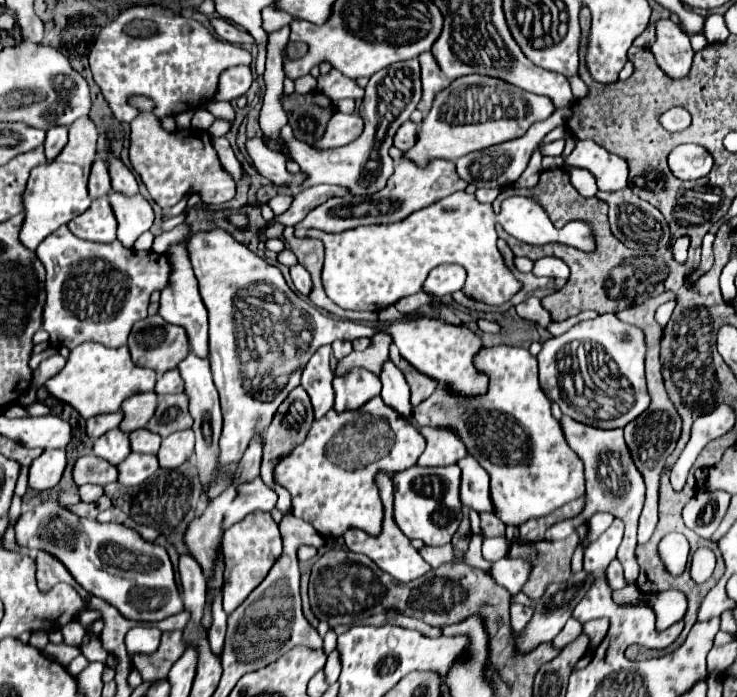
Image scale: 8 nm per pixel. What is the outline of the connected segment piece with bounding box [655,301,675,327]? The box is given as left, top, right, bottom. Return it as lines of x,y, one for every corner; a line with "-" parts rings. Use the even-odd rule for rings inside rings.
669,301
669,303
663,303
659,309
657,309
657,321
659,321
659,325
667,325
667,321
671,319
671,313
673,313
673,309
675,309
675,301

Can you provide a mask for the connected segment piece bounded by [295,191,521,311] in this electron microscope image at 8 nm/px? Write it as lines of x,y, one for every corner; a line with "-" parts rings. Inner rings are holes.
465,191
453,193
421,211
411,213
407,219
387,225
363,225
355,229
347,229
343,233
325,233
319,229
295,229
297,237
315,237
325,245
325,267
323,267
323,287
331,301
335,301
343,309
353,311
381,311
397,303
399,299
421,291
429,271
441,263
457,263
467,271
467,283
463,291
483,303
503,305
507,303
519,289
521,283
511,275
505,267
503,257
497,249
497,233
495,233
495,213
489,203
479,203
475,195

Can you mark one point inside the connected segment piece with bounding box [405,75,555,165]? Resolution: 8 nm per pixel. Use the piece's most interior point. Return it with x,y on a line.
448,132

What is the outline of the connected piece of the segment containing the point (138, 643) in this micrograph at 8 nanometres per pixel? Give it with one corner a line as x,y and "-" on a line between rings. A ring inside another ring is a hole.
133,627
127,637
125,637
125,643
127,643
127,653
129,657
131,655
151,655
159,649
159,643
161,643
161,631
155,629
155,627

